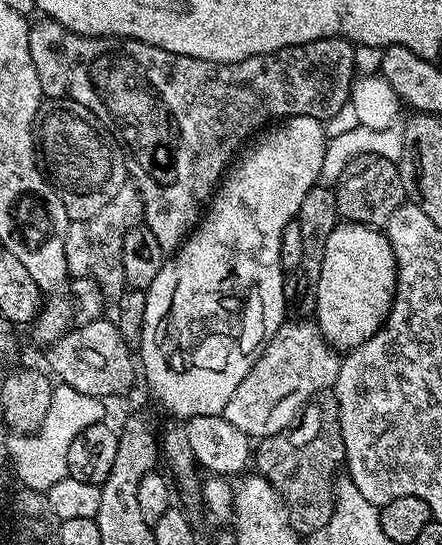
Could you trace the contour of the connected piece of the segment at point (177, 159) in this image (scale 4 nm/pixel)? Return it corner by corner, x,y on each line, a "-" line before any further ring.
41,16
39,20
33,20
29,24
28,30
30,31
30,59
34,59
34,71
38,71
38,83
42,87
44,97
48,99
69,97
74,103
82,103
82,107
90,110
97,122
115,138
123,152
124,165
129,171
131,180
139,191
140,197
144,200
143,224
147,225
148,230
154,234
154,239
158,239
158,247
162,247
165,255
175,253
184,244
189,233
196,228
206,202
213,196
218,182
225,176
234,154
241,148
239,145
244,140
247,142
257,130
275,122
277,119
313,117
319,121
328,121
332,115
337,114
343,104
350,101
352,83
358,73
355,48
352,42
347,41
345,37
314,39
310,43
298,43
290,47
282,47
278,51
254,55
250,59
222,63
221,61
194,59
190,55
174,55
170,51
162,51
162,47
154,47
150,43
135,41
132,37
87,37
81,33
72,33
52,17

